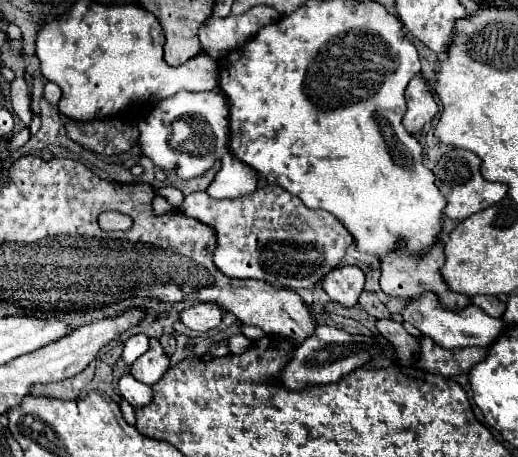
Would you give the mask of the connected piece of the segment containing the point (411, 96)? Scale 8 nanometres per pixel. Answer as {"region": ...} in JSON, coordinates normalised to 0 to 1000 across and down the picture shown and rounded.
{"region":[[[803,164],[792,177],[784,195],[784,221],[788,221],[788,243],[780,252],[780,278],[788,291],[807,291],[846,247],[834,195],[819,168]]]}

